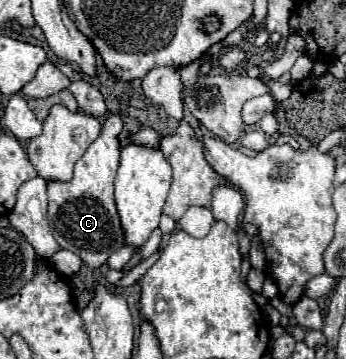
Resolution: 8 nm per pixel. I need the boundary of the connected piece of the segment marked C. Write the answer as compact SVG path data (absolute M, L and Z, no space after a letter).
M110 114L104 122L102 134L90 144L84 156L74 166L74 178L70 182L48 184L48 220L52 234L60 248L78 254L84 264L98 268L106 264L108 256L124 246L120 218L114 204L114 176L120 164L118 134L122 132L122 120Z

